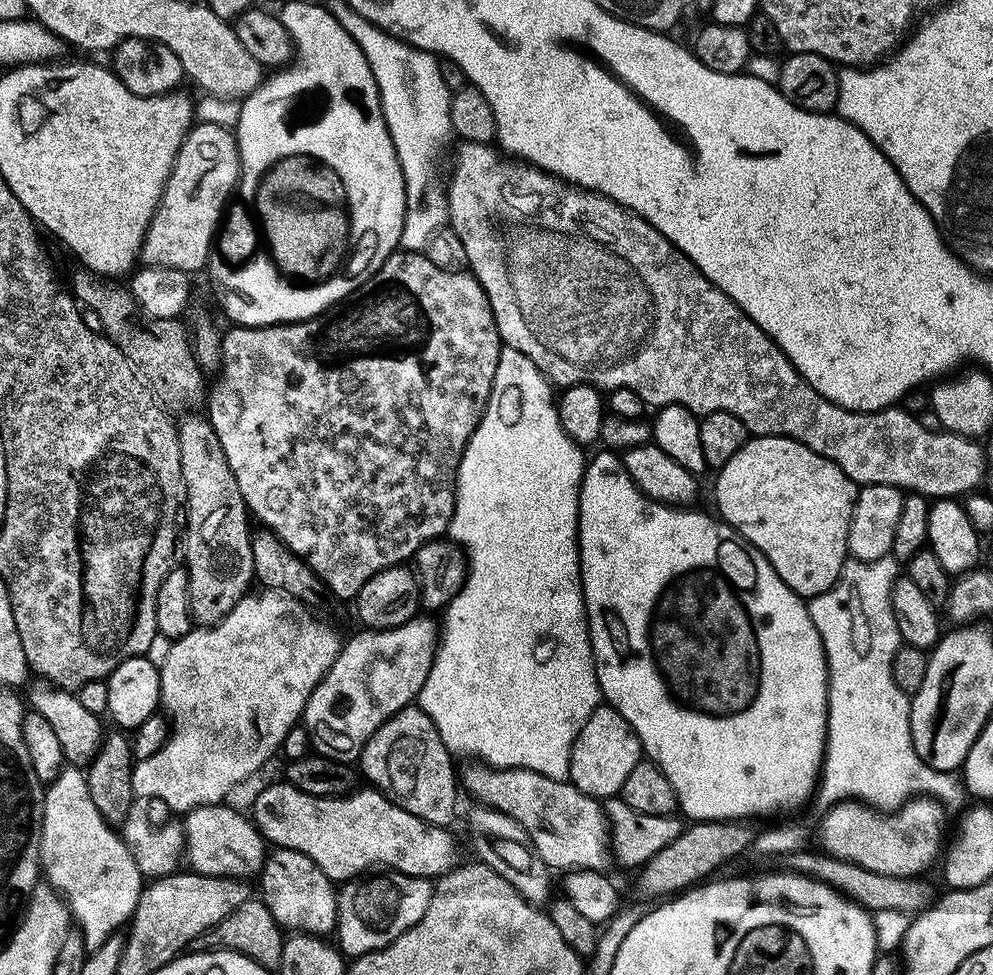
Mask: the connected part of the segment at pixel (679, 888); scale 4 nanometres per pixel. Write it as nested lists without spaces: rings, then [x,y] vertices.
[[[702,820],[687,825],[672,842],[654,858],[650,858],[635,873],[636,888],[644,896],[671,898],[701,882],[707,881],[723,864],[731,862],[735,856],[751,849],[754,844],[754,831],[751,823],[744,820]]]

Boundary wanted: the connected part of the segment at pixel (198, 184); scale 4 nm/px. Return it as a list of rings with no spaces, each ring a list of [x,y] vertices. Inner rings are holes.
[[[197,123],[184,139],[184,145],[178,150],[160,205],[156,208],[148,233],[144,236],[143,263],[154,267],[170,267],[189,274],[195,274],[199,268],[203,269],[210,260],[208,251],[212,248],[212,240],[214,244],[218,229],[221,227],[220,215],[224,212],[224,203],[234,196],[239,182],[240,147],[236,144],[235,131],[222,125]]]

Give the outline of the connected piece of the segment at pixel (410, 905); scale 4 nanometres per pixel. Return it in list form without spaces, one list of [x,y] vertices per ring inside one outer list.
[[[372,870],[343,881],[336,898],[338,918],[334,933],[340,951],[345,957],[355,958],[374,950],[383,950],[394,942],[394,938],[402,938],[402,934],[406,934],[406,930],[410,930],[410,926],[426,914],[433,887],[431,879],[395,870]]]

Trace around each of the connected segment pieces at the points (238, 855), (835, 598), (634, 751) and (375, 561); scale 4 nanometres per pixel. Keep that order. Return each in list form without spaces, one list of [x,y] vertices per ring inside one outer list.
[[[227,803],[203,804],[192,808],[182,820],[184,826],[184,856],[191,871],[200,872],[203,876],[234,876],[237,878],[252,878],[264,867],[266,841],[260,834],[260,829],[247,815],[227,808]]]
[[[889,554],[874,561],[849,559],[836,585],[807,601],[808,613],[822,638],[828,663],[828,743],[814,804],[827,810],[837,802],[858,800],[877,810],[895,810],[913,796],[932,796],[952,810],[963,802],[966,788],[956,772],[934,770],[914,750],[910,734],[910,696],[894,680],[892,663],[902,647],[898,622],[892,609],[892,588],[902,568]]]
[[[601,706],[593,710],[590,718],[586,718],[586,726],[582,726],[582,730],[578,730],[578,738],[574,738],[568,780],[575,788],[582,790],[582,794],[595,796],[603,802],[619,797],[626,777],[630,770],[634,770],[634,766],[638,766],[641,758],[640,739],[630,722],[626,722],[618,710]]]
[[[397,250],[390,254],[390,258],[386,258],[386,262],[382,262],[382,266],[378,271],[361,288],[357,288],[339,306],[329,308],[327,312],[320,316],[315,316],[309,320],[300,320],[297,324],[271,324],[265,328],[232,326],[229,329],[229,332],[225,331],[220,338],[220,363],[218,365],[220,389],[214,391],[213,394],[211,391],[211,394],[207,397],[206,409],[208,408],[208,412],[206,411],[206,419],[212,423],[214,434],[218,434],[218,442],[222,442],[222,450],[226,454],[226,462],[230,462],[230,470],[238,482],[238,490],[242,490],[242,498],[244,503],[248,505],[249,513],[255,519],[257,516],[265,524],[263,527],[269,533],[276,536],[289,551],[300,556],[308,564],[310,570],[321,579],[321,582],[327,585],[327,591],[333,597],[334,595],[341,596],[342,599],[351,601],[358,594],[358,590],[362,590],[362,586],[366,586],[366,582],[370,578],[374,578],[374,574],[378,574],[387,568],[393,568],[396,564],[407,565],[415,557],[416,551],[423,544],[429,544],[432,540],[441,539],[447,533],[448,524],[452,520],[454,506],[456,505],[456,471],[460,468],[460,459],[464,456],[464,451],[474,434],[474,430],[479,426],[484,417],[484,411],[494,386],[494,374],[498,370],[500,349],[502,347],[500,331],[498,326],[495,325],[490,302],[487,301],[487,296],[483,292],[482,286],[470,271],[434,266],[434,262],[430,262],[430,258],[423,251],[405,252]]]

